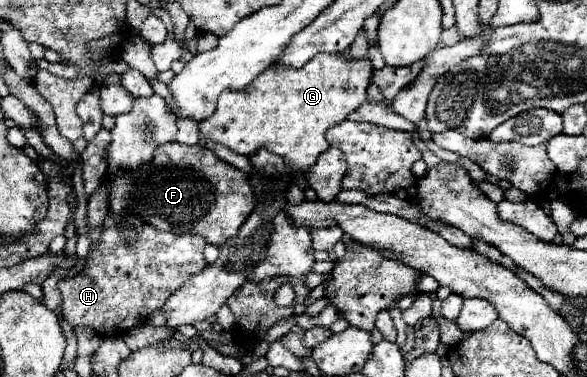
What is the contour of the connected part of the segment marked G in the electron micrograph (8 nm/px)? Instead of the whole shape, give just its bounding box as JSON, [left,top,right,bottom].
[199,53,373,173]

